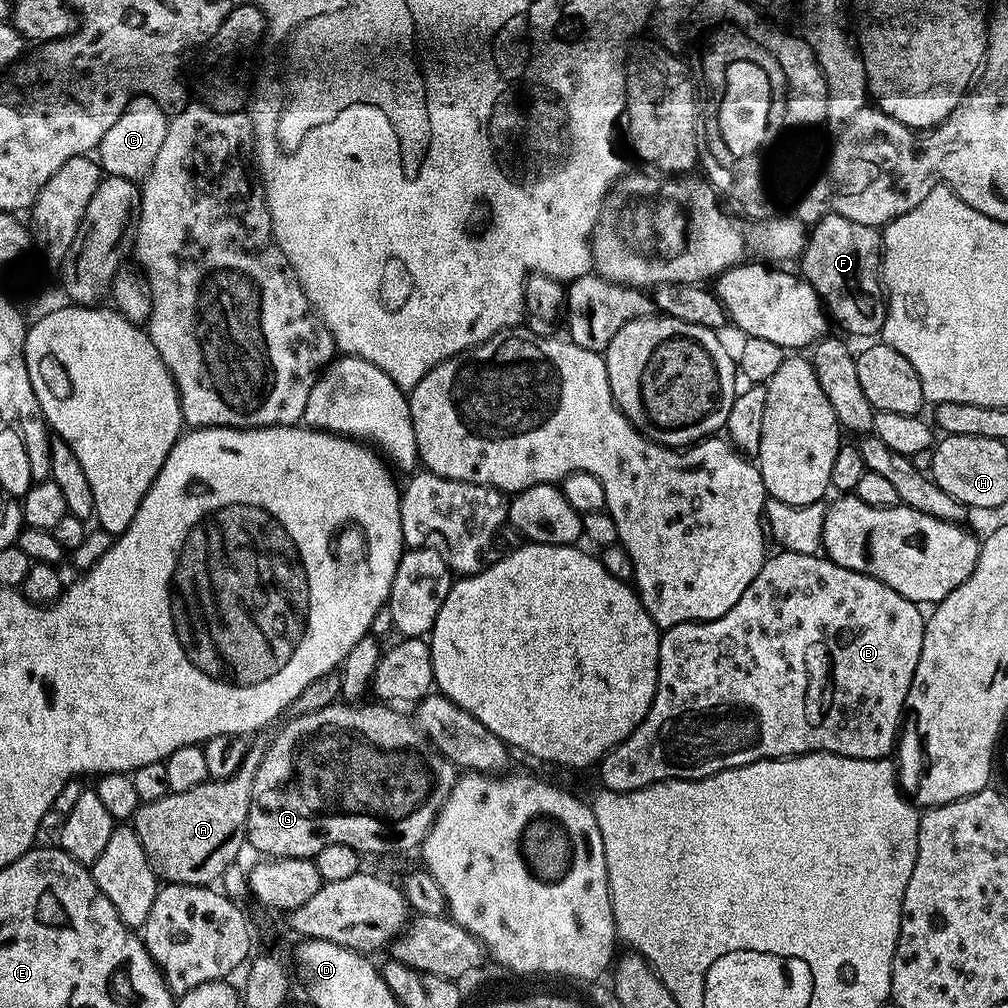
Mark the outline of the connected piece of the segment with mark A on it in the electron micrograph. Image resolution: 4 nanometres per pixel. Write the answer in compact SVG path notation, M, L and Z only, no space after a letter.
M251 741L242 766L238 766L238 770L230 778L225 780L209 778L205 784L194 786L194 790L169 792L167 796L149 804L141 803L136 809L136 815L132 817L130 827L135 830L138 842L142 842L142 850L146 850L146 858L157 878L169 884L208 886L211 885L211 880L219 881L226 866L238 860L240 847L245 847L246 844L254 774L258 774L258 766L262 766L265 747L265 741Z

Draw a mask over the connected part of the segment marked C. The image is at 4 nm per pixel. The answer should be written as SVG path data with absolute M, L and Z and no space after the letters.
M152 94L136 96L128 103L122 118L118 118L118 122L114 122L110 130L106 130L106 138L102 138L98 149L98 163L107 175L137 182L148 179L150 170L158 158L158 150L162 150L170 119L169 113L164 113L165 105L160 105L159 102L161 103Z

